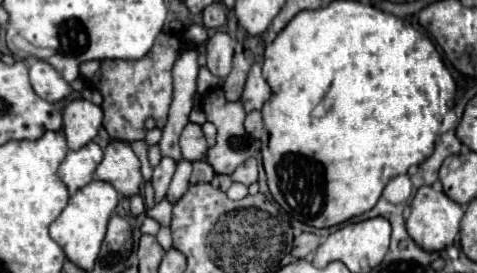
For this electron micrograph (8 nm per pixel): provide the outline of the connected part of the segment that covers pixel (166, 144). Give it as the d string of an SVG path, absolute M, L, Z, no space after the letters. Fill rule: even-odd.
M189 46L185 50L173 68L173 104L169 110L169 120L163 128L163 138L159 142L161 156L169 156L175 162L181 160L181 150L179 150L179 136L185 124L189 122L189 112L193 110L193 100L197 94L197 74L199 74L199 64L197 64L197 50Z

